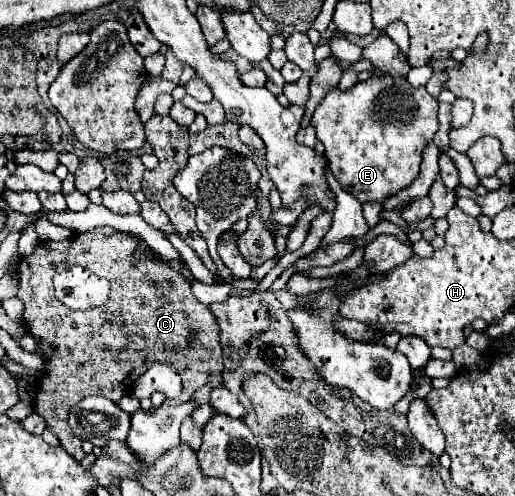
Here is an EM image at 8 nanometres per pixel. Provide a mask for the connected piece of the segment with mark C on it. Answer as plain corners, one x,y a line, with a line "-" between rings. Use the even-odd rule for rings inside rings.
100,227
84,233
72,233
68,239
56,245
40,245
30,257
22,257
18,263
18,299
24,301
24,323
36,341
36,355
44,359
42,375
36,383
36,395
32,401
34,413
42,415
46,427
60,439
60,445
80,463
84,459
82,441
74,437
68,427
68,411
86,395
104,395
116,403
128,395
136,379
150,367
150,363
172,363
182,375
184,391
178,401
166,399
168,405
186,403
200,387
208,383
210,375
222,373
222,347
218,339
216,321
204,303
200,303
192,291
190,283
180,271
174,271
160,259
138,255
136,249
142,245
140,237
134,233
116,231
112,227
-
74,265
82,265
96,275
106,275
108,279
108,301
102,307
90,311
68,309
54,297
54,275
68,271

